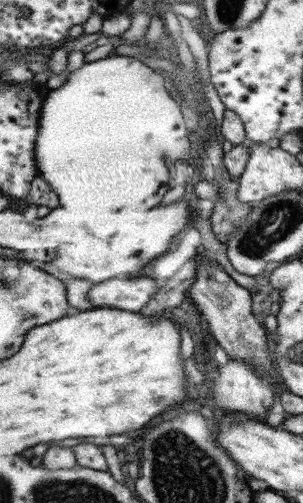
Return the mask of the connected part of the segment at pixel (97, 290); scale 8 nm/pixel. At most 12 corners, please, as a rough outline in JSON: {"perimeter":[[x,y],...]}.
{"perimeter":[[109,278],[87,290],[93,308],[137,313],[160,282]]}

